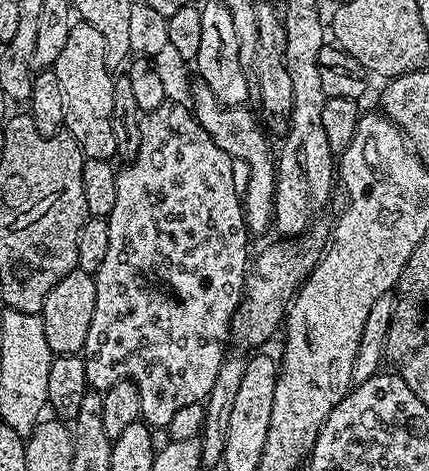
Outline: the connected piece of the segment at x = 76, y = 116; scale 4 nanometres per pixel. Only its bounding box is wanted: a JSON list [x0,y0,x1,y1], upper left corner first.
[54,21,117,161]

